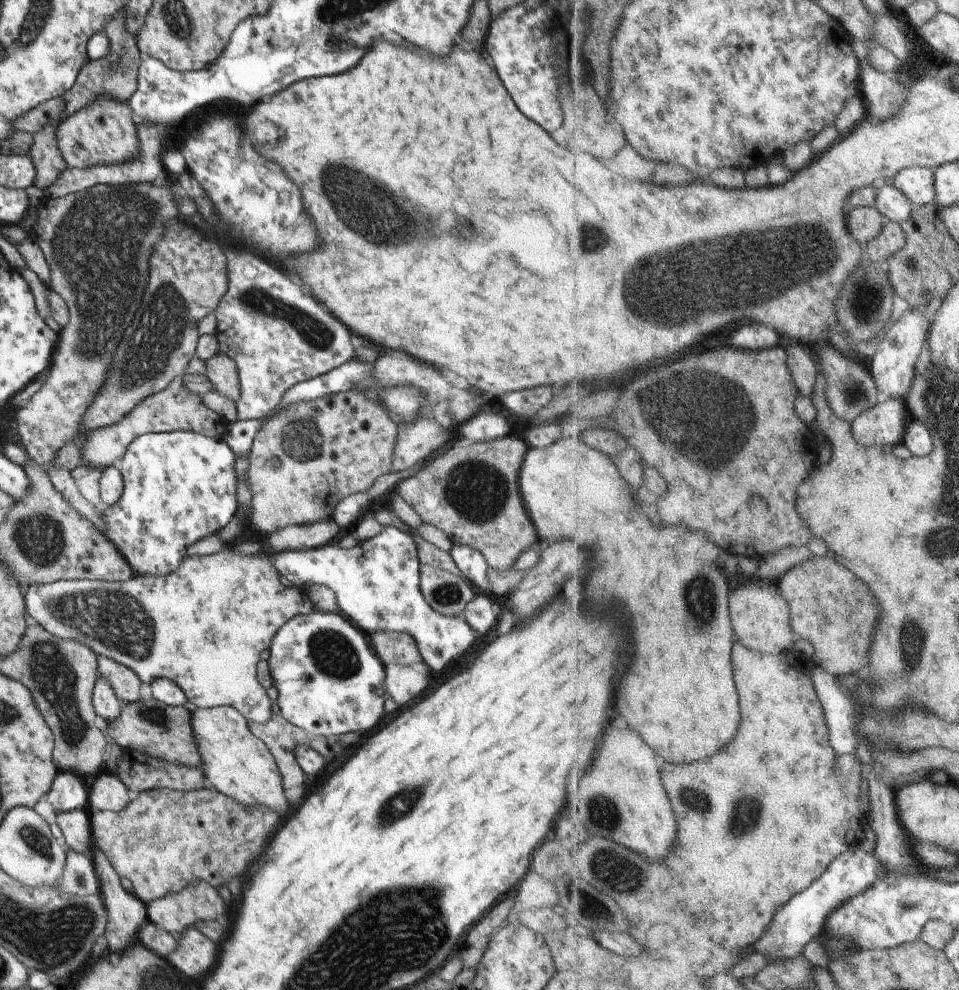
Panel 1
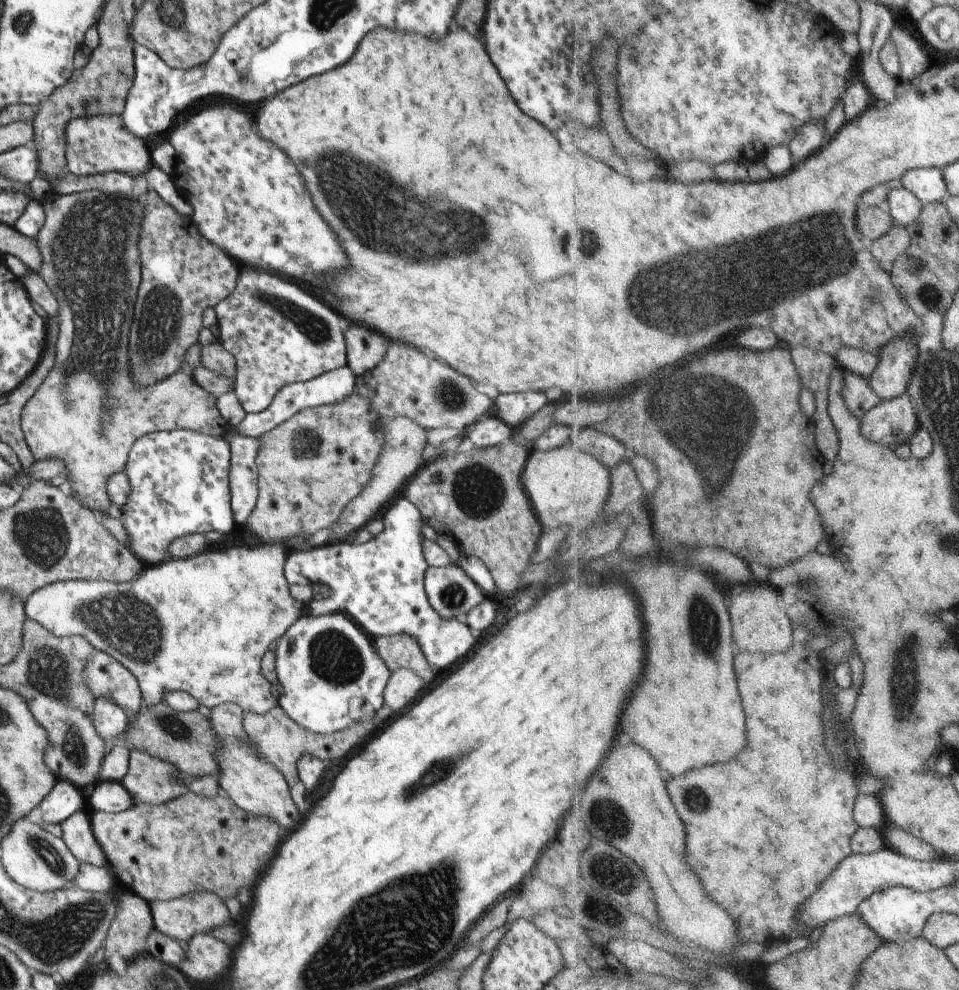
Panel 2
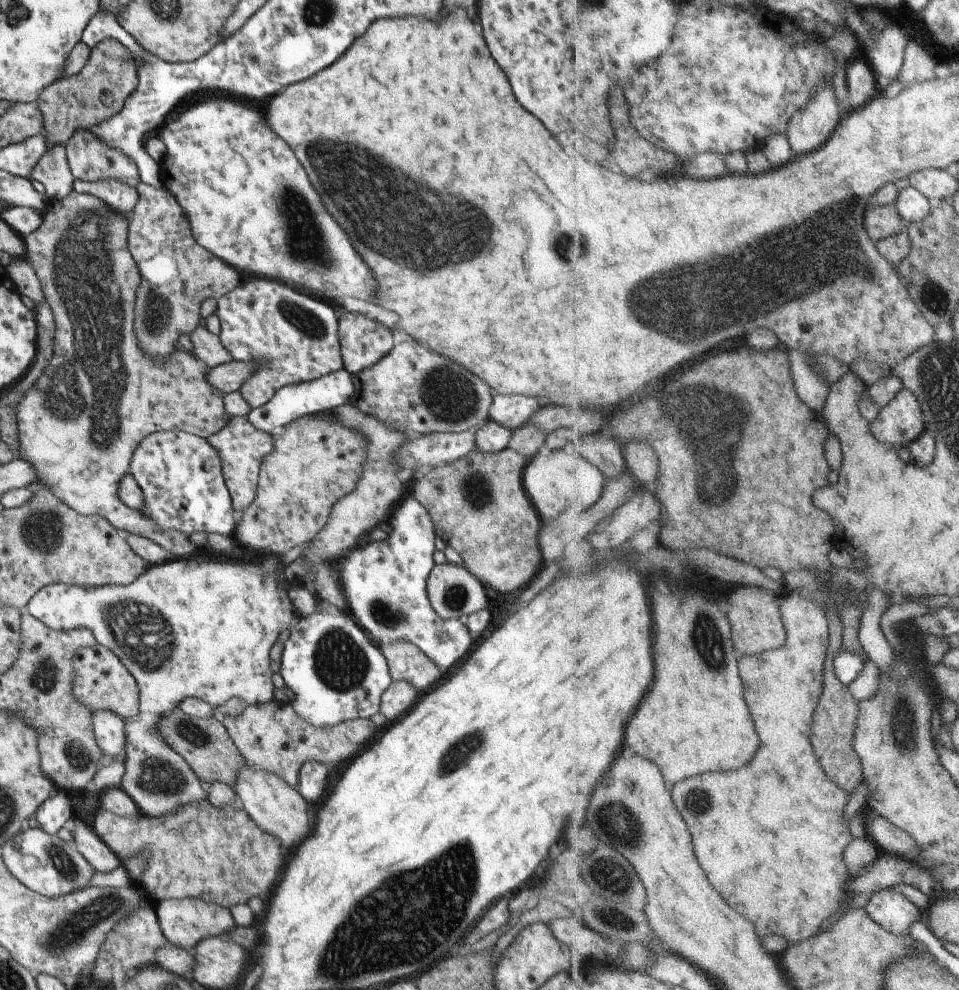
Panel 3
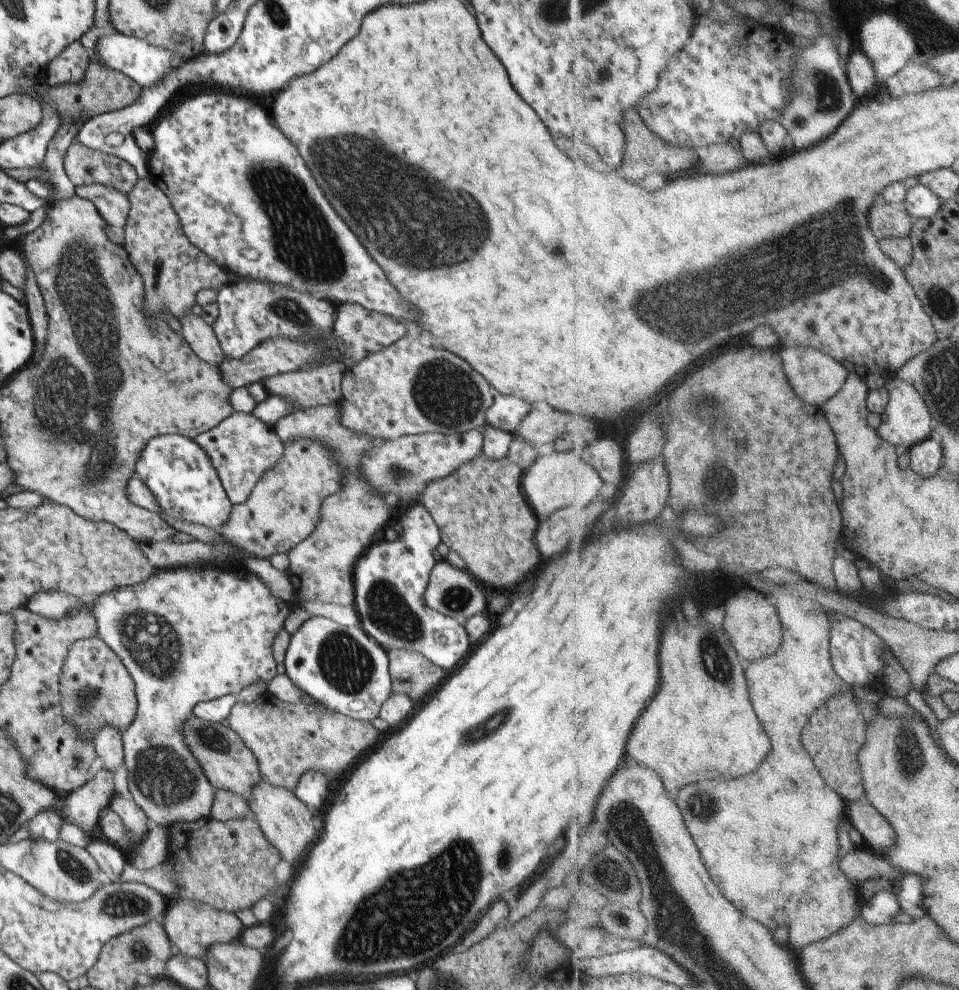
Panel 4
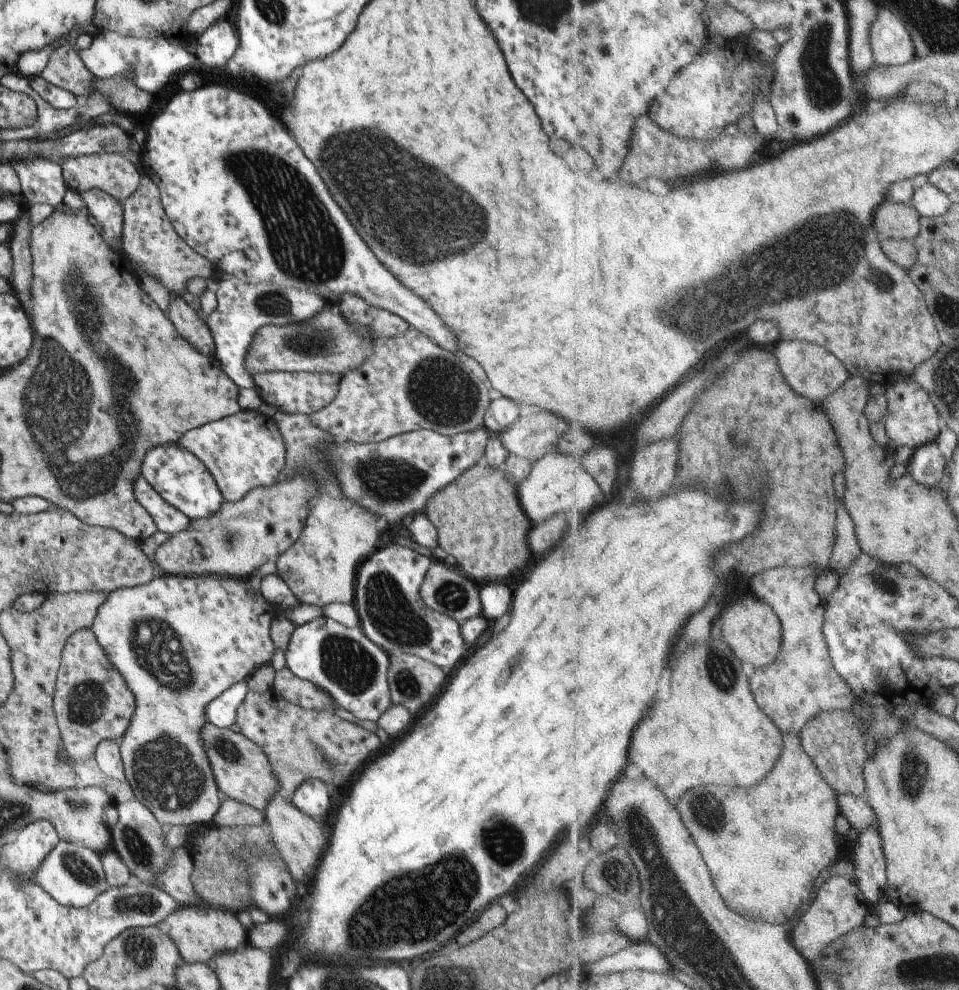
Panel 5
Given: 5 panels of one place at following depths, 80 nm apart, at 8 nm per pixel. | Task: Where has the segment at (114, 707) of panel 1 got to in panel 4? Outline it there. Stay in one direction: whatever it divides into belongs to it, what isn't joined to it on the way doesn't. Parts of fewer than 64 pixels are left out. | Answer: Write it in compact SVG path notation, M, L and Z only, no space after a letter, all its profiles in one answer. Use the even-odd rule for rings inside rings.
M105 726L99 728L93 736L93 746L95 756L101 762L103 770L109 770L111 774L116 775L124 770L124 760L122 754L122 740L119 730Z

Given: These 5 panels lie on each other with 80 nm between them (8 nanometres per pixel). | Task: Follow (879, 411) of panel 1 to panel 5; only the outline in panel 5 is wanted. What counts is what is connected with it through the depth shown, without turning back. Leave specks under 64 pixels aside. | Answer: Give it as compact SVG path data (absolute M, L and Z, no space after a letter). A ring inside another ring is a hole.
M913 379L897 381L894 384L885 386L885 393L888 396L888 408L885 424L886 433L894 446L908 446L914 450L929 444L939 434L939 422L941 416L936 404L933 404L929 393Z

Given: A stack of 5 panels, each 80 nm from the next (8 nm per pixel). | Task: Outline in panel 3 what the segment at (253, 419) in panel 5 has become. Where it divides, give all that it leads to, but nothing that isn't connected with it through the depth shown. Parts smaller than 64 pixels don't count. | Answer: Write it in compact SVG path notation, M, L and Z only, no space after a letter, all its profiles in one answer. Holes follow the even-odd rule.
M245 416L229 417L227 424L219 432L208 436L207 442L219 452L222 464L222 477L226 484L231 504L236 517L253 502L255 498L256 482L258 479L258 468L260 460L272 449L270 436L253 428Z

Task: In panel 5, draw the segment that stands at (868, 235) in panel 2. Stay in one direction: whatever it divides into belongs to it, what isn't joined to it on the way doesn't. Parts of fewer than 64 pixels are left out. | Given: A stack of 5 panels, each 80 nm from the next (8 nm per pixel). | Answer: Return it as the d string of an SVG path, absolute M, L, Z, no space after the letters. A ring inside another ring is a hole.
M887 198L875 211L874 227L882 238L913 241L921 231L920 218L915 208Z

